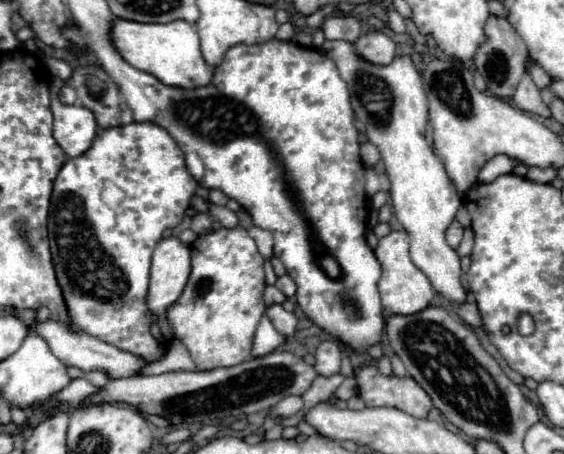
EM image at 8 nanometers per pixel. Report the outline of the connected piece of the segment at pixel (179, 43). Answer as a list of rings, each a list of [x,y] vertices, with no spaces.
[[[116,18],[110,28],[110,40],[118,54],[134,68],[156,76],[168,86],[198,88],[212,80],[212,68],[200,54],[200,42],[196,26],[184,20],[172,20],[168,24],[144,24],[134,20]]]

